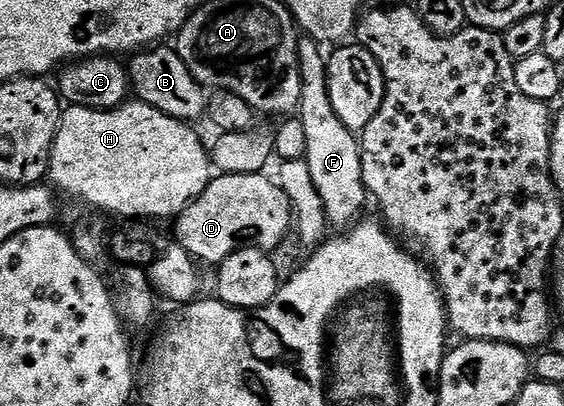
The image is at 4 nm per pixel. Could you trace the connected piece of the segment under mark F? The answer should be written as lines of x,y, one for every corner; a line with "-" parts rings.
302,35
299,42
300,78
303,79
303,94
297,111
297,118
303,122
306,131
307,154
305,161
311,172
313,184
323,200
328,223
332,226
350,227
360,219
360,212
367,201
365,184
362,183
362,162
360,141
354,131
338,117
331,102
326,55
322,54
320,43
314,38

